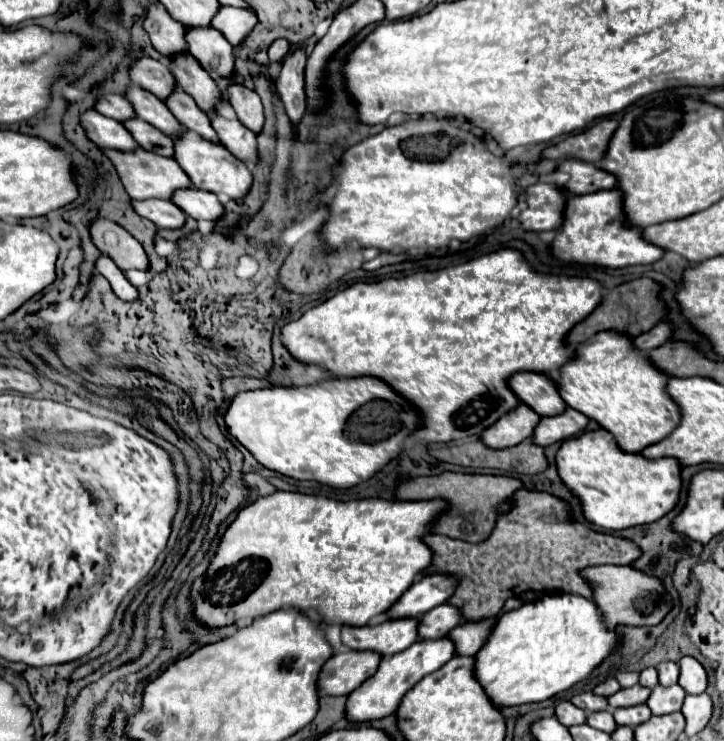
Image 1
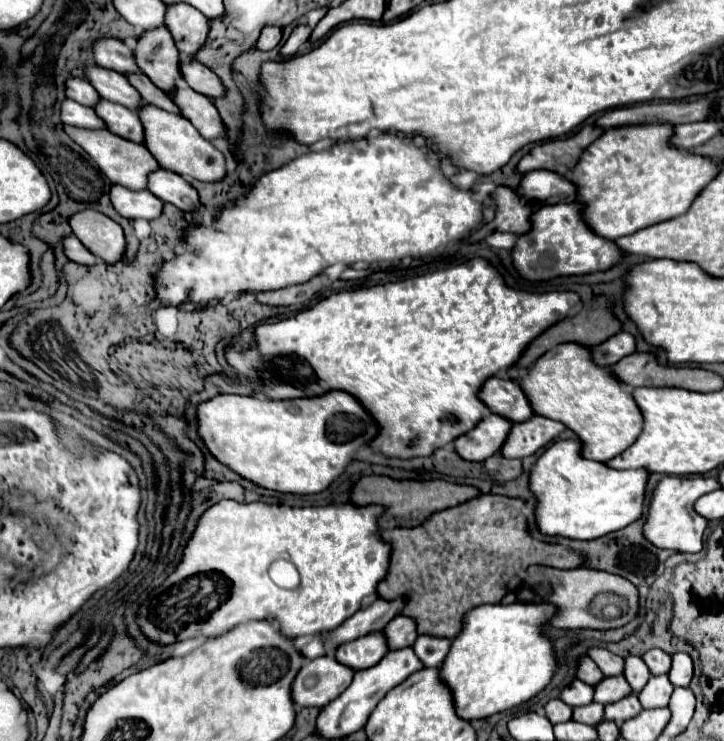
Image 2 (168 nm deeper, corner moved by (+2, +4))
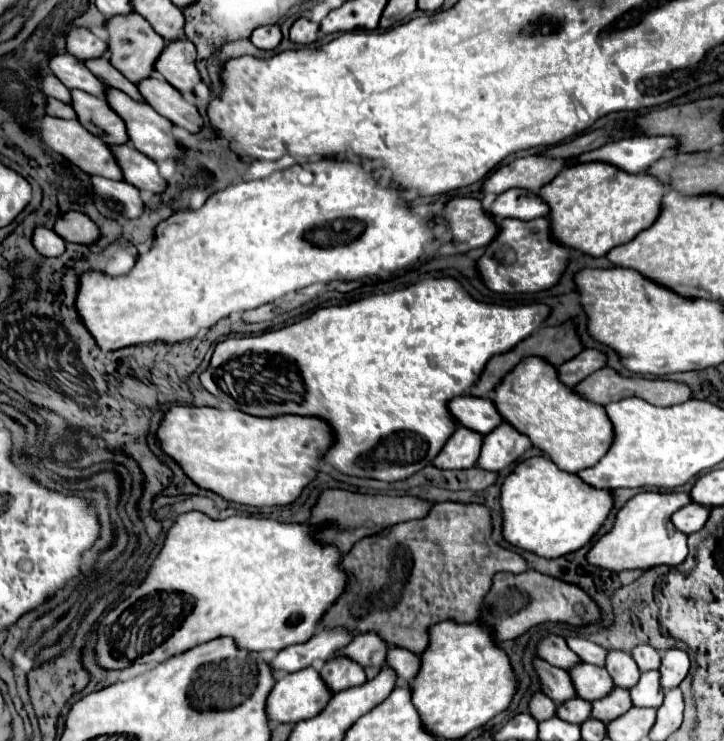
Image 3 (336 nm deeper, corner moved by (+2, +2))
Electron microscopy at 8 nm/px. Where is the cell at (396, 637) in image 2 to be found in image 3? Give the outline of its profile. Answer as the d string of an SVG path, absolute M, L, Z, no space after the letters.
M368 631L358 633L356 639L352 639L352 643L344 651L338 651L336 655L348 655L350 659L356 659L364 667L382 667L390 649L392 645L384 641L376 631Z

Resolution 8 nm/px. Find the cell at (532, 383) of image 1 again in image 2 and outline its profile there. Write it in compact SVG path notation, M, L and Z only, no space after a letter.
M490 377L480 389L480 401L500 417L508 417L512 423L520 423L532 417L532 409L522 389L512 379Z

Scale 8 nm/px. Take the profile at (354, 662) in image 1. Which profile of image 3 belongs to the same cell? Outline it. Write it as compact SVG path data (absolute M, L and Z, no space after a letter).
M314 667L288 673L276 681L276 687L268 697L268 717L278 723L310 719L328 705L332 695L332 689Z

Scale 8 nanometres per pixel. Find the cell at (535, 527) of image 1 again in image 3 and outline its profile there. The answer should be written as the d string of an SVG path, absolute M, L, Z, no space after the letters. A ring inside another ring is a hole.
M436 503L428 517L396 523L382 533L370 535L356 543L350 553L342 559L344 569L350 575L348 591L338 599L336 607L324 615L322 629L332 627L356 627L356 633L380 631L388 643L396 647L408 647L410 651L422 653L430 645L428 629L444 619L474 621L482 615L482 599L492 589L492 579L498 571L522 573L532 569L530 563L516 551L500 547L492 539L492 513L480 503ZM448 589L458 589L460 597L448 597Z

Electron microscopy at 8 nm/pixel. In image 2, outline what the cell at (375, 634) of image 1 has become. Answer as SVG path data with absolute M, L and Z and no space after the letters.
M378 631L378 633L370 633L366 637L358 637L350 643L340 645L334 657L342 665L348 665L350 669L360 671L360 669L370 669L372 665L376 665L386 653L388 653L386 639Z

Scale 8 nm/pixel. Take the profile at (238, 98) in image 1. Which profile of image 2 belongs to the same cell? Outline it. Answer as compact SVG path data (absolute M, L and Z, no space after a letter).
M192 57L188 63L182 61L182 79L196 91L202 93L210 99L222 97L224 95L224 87L220 83L220 79L200 61L196 61L196 57Z

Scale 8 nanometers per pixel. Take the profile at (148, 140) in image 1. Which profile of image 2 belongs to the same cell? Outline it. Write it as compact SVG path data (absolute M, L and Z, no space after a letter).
M100 99L100 105L94 105L96 113L108 121L108 131L116 133L118 137L124 137L134 143L144 143L144 131L140 125L140 119L136 111L130 111L124 105L116 105L112 101Z

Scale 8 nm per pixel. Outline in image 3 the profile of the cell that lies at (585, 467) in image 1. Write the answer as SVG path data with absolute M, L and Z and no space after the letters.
M538 455L530 457L516 465L516 469L506 477L502 485L502 511L504 511L504 537L512 545L534 551L542 557L560 557L572 551L578 551L580 547L588 545L592 537L602 529L604 521L610 517L614 509L614 493L610 489L598 489L586 483L576 473L562 471L550 457Z

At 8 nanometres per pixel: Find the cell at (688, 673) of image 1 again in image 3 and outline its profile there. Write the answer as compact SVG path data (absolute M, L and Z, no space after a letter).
M680 649L666 651L666 655L662 657L662 665L660 665L662 687L664 689L678 687L684 681L688 669L690 669L690 659L686 651L680 651Z

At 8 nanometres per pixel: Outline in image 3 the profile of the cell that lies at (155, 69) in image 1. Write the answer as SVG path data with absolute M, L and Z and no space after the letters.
M76 29L72 31L72 35L68 35L68 53L72 53L80 61L104 57L106 51L108 51L108 43L98 39L88 29Z

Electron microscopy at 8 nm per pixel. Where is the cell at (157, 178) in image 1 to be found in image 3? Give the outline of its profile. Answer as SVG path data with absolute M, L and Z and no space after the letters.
M46 117L40 125L40 137L46 145L50 145L56 153L64 155L70 163L78 165L80 169L84 169L86 173L90 175L100 175L100 177L106 177L106 179L114 179L114 181L124 181L124 175L122 175L122 169L112 153L112 149L102 141L98 139L96 135L92 135L88 129L84 129L80 125L78 119L72 119L72 121L66 121L66 119L56 119L56 117Z

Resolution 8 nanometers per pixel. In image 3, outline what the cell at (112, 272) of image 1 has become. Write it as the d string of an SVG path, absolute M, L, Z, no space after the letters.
M38 227L34 231L34 247L44 255L44 257L60 257L66 251L66 241L52 229Z

